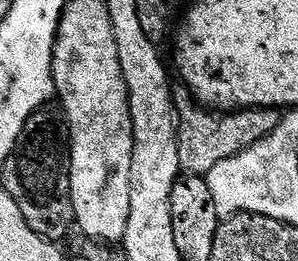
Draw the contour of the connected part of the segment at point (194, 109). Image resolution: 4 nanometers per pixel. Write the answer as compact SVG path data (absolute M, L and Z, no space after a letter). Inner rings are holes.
M190 90L174 91L179 116L179 165L187 174L205 176L221 160L237 156L245 148L265 140L277 128L281 114L275 108L244 108L234 112L212 112L195 101Z

